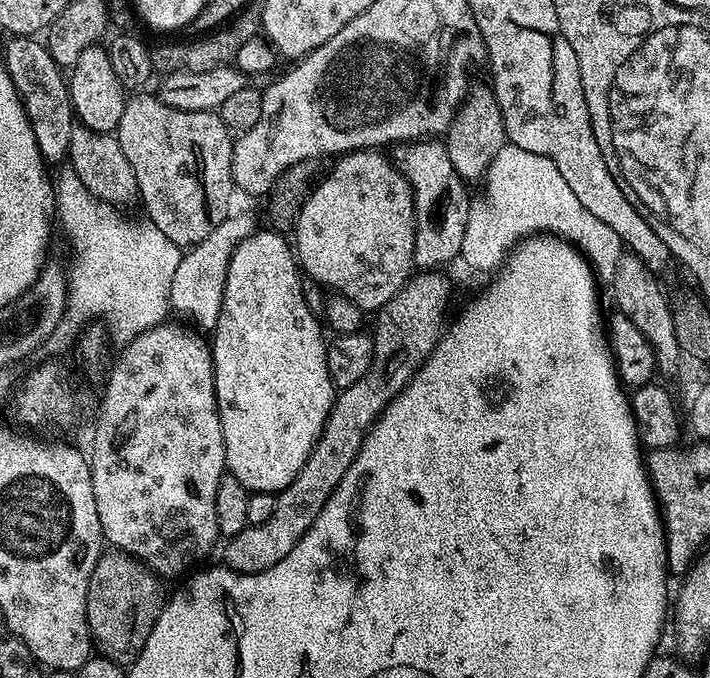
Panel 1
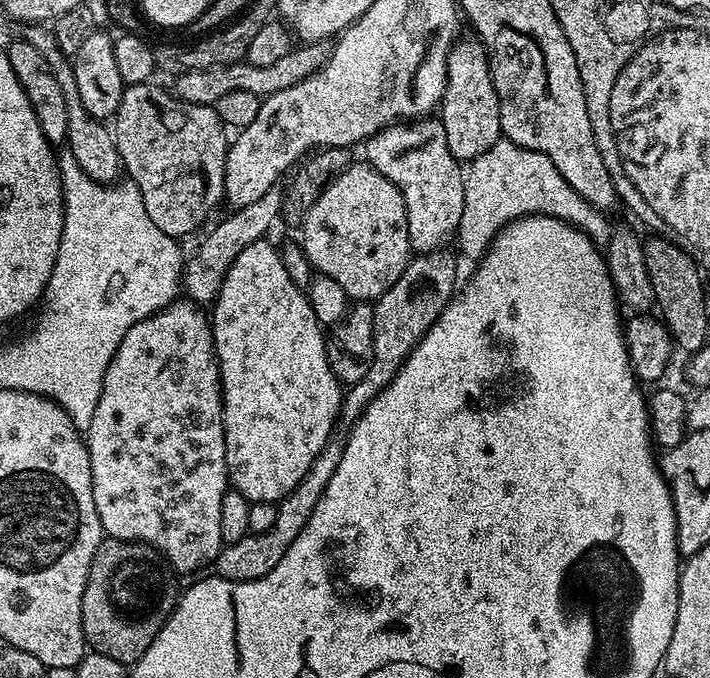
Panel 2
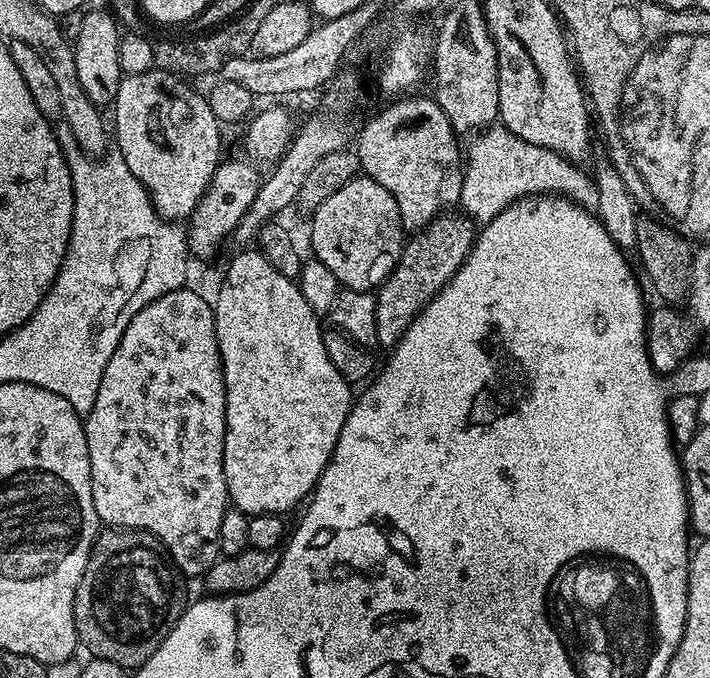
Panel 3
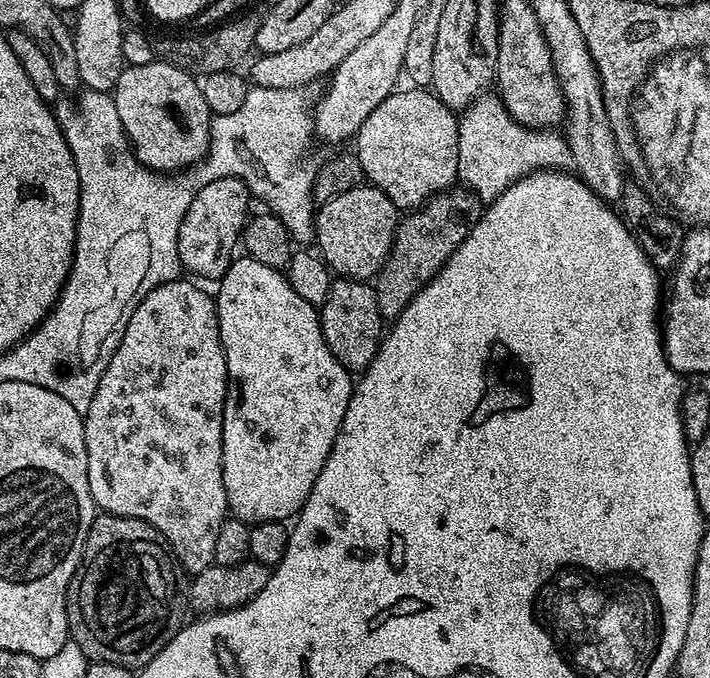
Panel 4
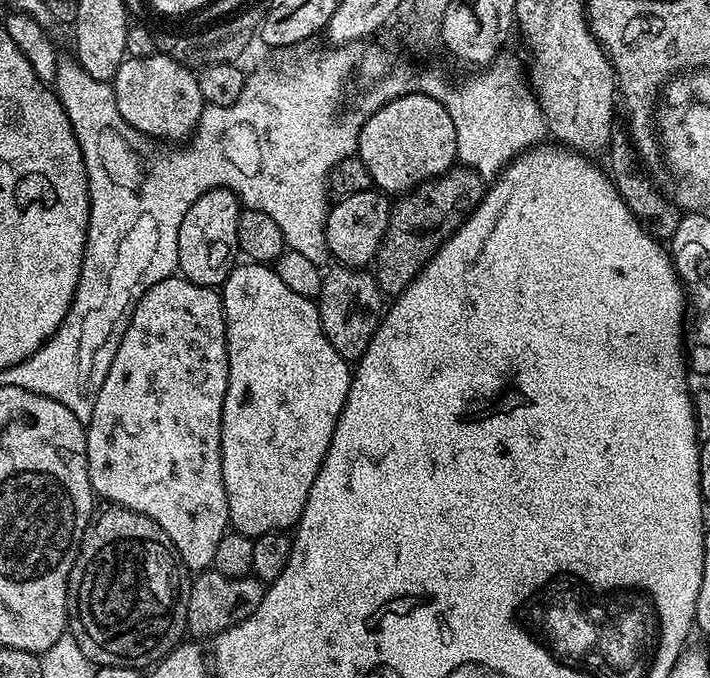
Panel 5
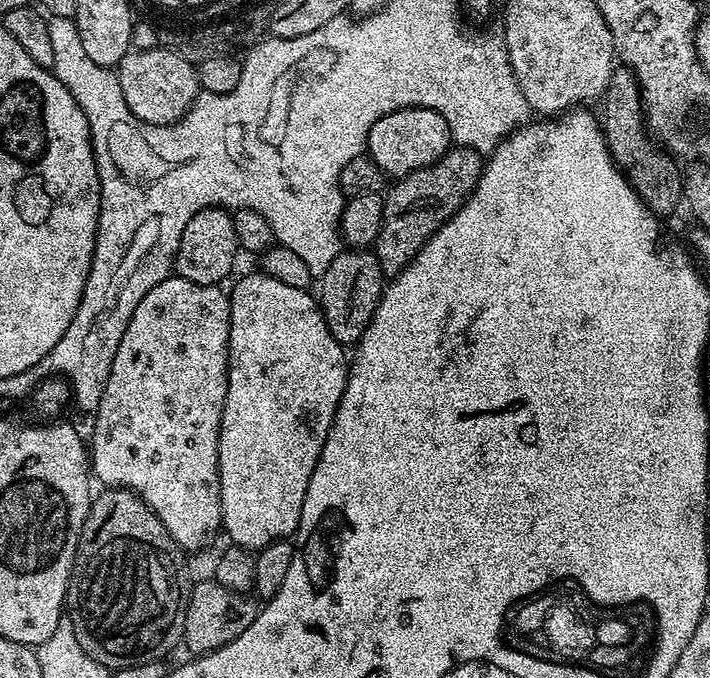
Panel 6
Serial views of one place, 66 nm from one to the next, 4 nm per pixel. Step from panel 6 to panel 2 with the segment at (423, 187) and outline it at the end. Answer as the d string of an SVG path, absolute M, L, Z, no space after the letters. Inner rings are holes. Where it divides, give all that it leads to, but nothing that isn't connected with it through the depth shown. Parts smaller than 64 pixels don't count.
M448 250L421 252L409 259L398 282L372 304L374 362L370 362L370 371L362 377L362 382L351 385L343 393L338 417L341 425L351 426L370 401L396 377L414 346L418 346L426 330L434 326L444 307L451 302L457 288L456 260Z

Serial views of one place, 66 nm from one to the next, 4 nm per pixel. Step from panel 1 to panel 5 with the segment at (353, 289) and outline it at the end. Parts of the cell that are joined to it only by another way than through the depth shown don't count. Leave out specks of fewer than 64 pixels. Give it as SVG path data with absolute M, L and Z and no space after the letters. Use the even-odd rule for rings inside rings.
M376 190L339 197L329 207L326 242L331 259L349 268L367 269L375 261L380 243L389 235L393 205L389 197Z

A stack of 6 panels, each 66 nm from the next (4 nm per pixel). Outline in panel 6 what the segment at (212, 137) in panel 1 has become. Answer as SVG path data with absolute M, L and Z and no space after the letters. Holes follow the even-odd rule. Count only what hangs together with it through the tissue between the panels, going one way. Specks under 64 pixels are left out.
M167 46L150 50L129 50L115 69L122 86L122 98L136 117L147 124L177 124L201 91L196 68Z

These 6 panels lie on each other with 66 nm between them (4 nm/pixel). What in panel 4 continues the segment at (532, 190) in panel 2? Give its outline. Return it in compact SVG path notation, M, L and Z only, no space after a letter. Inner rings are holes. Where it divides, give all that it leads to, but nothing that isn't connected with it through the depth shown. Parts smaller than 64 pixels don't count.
M499 95L479 96L472 105L463 109L459 122L458 180L482 202L496 200L514 182L532 172L573 167L570 146L559 131L522 126L506 110Z

